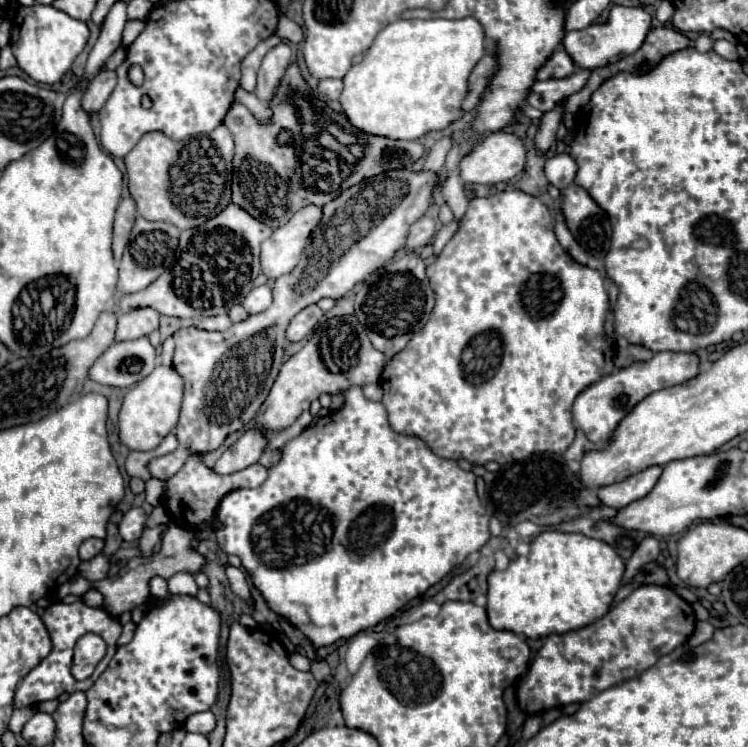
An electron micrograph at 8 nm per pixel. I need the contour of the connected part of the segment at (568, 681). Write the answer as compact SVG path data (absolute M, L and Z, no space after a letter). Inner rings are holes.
M640 585L622 603L618 603L610 613L606 613L602 619L594 621L592 625L582 627L578 631L564 633L564 635L550 635L546 639L544 647L538 651L528 673L520 681L520 687L518 687L520 707L526 713L540 713L540 711L562 707L568 703L588 701L596 693L640 675L642 671L652 667L662 655L668 655L682 643L686 643L686 639L694 631L694 625L696 625L696 617L694 617L690 603L678 597L672 589L660 587L660 585L656 587Z

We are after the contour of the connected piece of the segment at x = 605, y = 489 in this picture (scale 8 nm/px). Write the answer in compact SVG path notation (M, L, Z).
M652 465L632 477L626 477L620 483L612 483L612 485L602 485L596 489L596 495L600 499L600 503L620 509L626 507L628 503L644 497L646 493L650 493L650 489L656 485L658 477L662 473L662 467Z

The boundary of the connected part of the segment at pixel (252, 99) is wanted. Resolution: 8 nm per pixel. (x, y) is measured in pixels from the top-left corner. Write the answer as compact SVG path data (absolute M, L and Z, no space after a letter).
M238 89L234 97L236 97L234 101L244 103L258 121L264 121L264 125L268 125L268 121L272 121L272 109L266 103L262 103L254 93L246 93L244 89Z

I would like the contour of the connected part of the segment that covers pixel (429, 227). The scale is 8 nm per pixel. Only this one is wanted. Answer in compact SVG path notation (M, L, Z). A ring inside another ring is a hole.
M428 215L420 217L420 221L416 221L416 223L410 227L404 249L406 249L406 251L414 251L414 249L430 243L430 241L432 241L432 235L434 235L434 227L436 227L436 225L434 225L434 219L432 219L432 217L428 217Z

